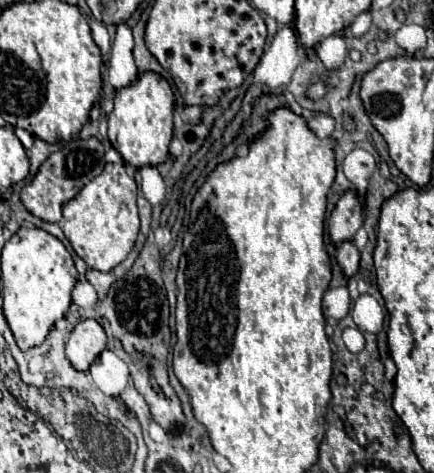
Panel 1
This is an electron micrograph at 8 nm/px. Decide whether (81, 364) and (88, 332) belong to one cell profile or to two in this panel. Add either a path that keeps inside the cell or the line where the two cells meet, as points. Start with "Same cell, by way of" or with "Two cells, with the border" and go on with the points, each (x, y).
Same cell, by way of (81, 348)

